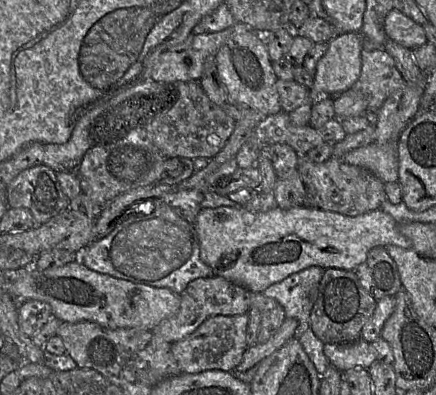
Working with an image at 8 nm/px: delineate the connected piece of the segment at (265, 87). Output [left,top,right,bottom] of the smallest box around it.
[216,29,282,116]

